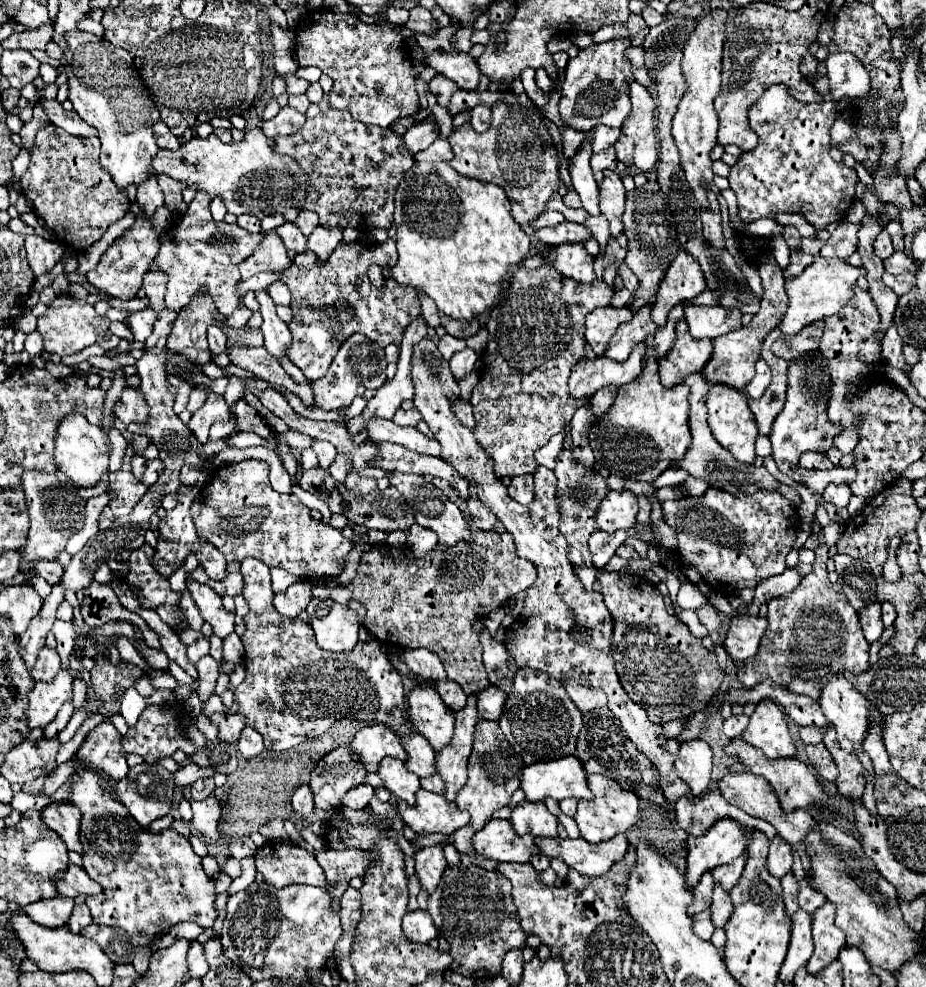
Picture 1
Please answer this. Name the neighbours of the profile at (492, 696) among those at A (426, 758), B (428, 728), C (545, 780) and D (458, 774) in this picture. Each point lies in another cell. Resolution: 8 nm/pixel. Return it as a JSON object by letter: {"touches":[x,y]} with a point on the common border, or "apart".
{"A":"apart","B":"apart","C":"apart","D":{"touches":[476,707]}}

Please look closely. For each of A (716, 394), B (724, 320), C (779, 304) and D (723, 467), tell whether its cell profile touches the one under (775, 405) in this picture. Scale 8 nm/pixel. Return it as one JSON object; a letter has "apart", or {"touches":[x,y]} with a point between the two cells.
{"A":{"touches":[753,415]},"B":"apart","C":{"touches":[763,341]},"D":"apart"}

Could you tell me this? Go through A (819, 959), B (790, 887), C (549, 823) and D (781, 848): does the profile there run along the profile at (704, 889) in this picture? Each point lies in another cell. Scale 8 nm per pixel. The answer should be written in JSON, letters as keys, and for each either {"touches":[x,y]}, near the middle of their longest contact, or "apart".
{"A":"apart","B":"apart","C":"apart","D":"apart"}

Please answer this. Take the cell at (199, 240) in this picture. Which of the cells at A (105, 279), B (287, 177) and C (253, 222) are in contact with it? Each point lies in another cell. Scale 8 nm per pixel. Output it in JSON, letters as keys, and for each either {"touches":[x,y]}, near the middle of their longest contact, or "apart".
{"A":{"touches":[157,253]},"B":{"touches":[205,192]},"C":{"touches":[247,230]}}

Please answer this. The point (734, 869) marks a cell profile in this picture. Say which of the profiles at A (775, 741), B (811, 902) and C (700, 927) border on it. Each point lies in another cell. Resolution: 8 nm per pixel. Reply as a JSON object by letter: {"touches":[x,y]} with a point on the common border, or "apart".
{"A":"apart","B":"apart","C":"apart"}

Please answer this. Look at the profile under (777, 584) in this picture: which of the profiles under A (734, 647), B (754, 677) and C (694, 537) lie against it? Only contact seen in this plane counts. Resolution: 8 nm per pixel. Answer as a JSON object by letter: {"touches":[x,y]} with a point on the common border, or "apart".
{"A":{"touches":[750,614]},"B":{"touches":[786,593]},"C":{"touches":[770,576]}}

